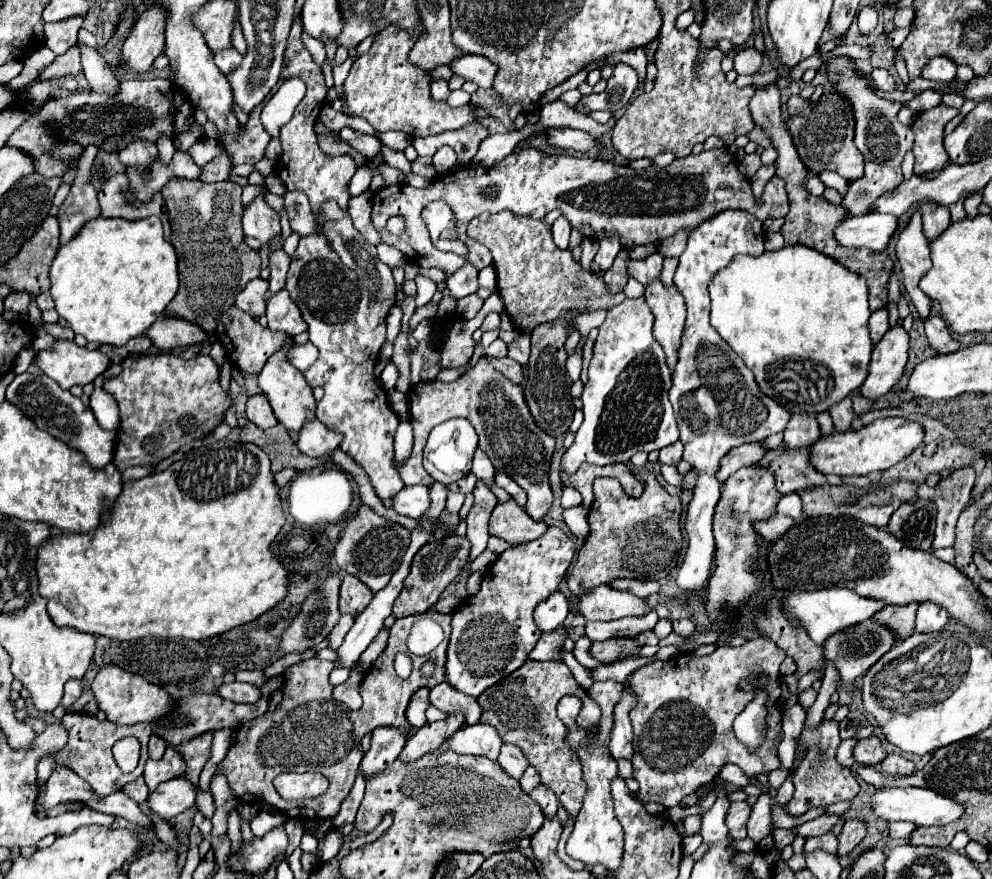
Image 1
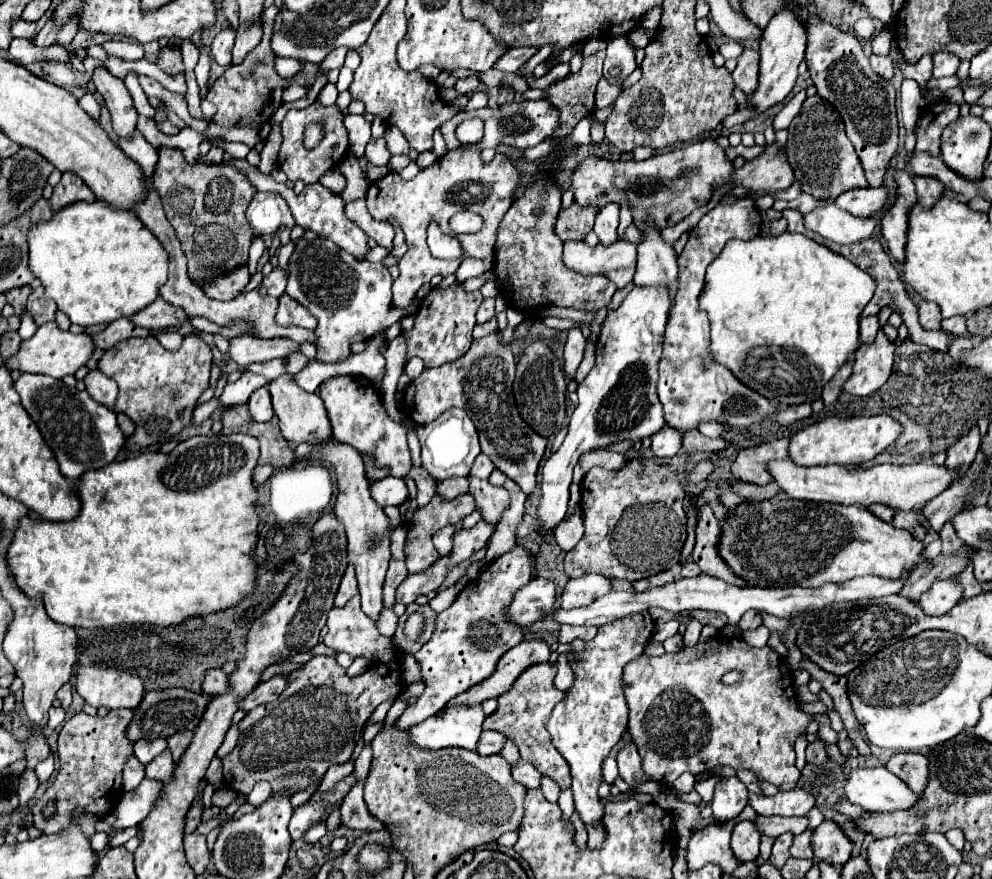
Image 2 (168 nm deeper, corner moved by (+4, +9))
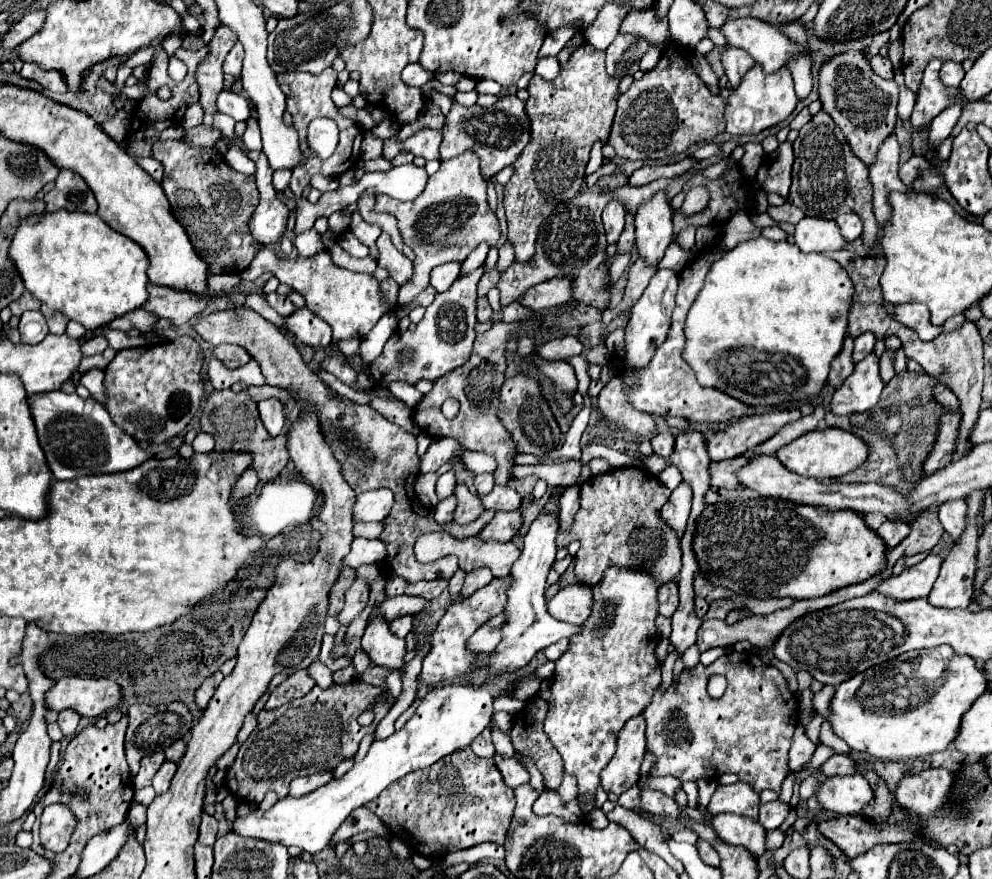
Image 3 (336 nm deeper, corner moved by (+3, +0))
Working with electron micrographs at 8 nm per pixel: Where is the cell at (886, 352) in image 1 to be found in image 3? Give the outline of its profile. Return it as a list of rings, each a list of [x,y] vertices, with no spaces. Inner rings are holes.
[[[871,352],[867,358],[855,364],[855,372],[835,390],[831,410],[835,414],[853,414],[871,410],[883,392],[883,380],[879,374],[879,358]]]

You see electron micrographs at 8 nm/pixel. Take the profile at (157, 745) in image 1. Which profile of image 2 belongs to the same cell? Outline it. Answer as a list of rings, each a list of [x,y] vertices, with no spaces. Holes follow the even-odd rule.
[[[140,739],[138,743],[134,743],[134,755],[138,757],[138,761],[142,765],[148,765],[158,753],[162,753],[166,749],[166,741],[164,739],[154,739],[154,741],[148,741],[148,739]]]

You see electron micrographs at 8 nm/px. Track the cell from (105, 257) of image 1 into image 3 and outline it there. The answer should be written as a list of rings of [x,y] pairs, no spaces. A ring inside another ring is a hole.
[[[57,210],[21,220],[11,258],[25,288],[49,308],[63,312],[87,330],[141,308],[147,302],[147,254],[137,242],[109,228],[97,214]]]

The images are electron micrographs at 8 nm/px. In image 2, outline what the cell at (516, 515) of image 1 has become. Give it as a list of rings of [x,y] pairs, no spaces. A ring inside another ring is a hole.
[[[468,477],[470,489],[468,493],[474,497],[478,511],[482,513],[482,519],[488,523],[498,523],[502,511],[508,507],[508,491],[502,491],[502,487],[494,487],[484,479]]]

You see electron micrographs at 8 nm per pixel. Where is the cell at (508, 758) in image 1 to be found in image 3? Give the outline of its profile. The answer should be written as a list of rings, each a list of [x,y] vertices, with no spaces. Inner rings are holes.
[[[485,728],[485,730],[477,736],[477,740],[473,740],[471,750],[473,750],[479,758],[493,758],[493,756],[495,756],[495,748],[493,748],[493,742],[491,742],[491,728]]]

